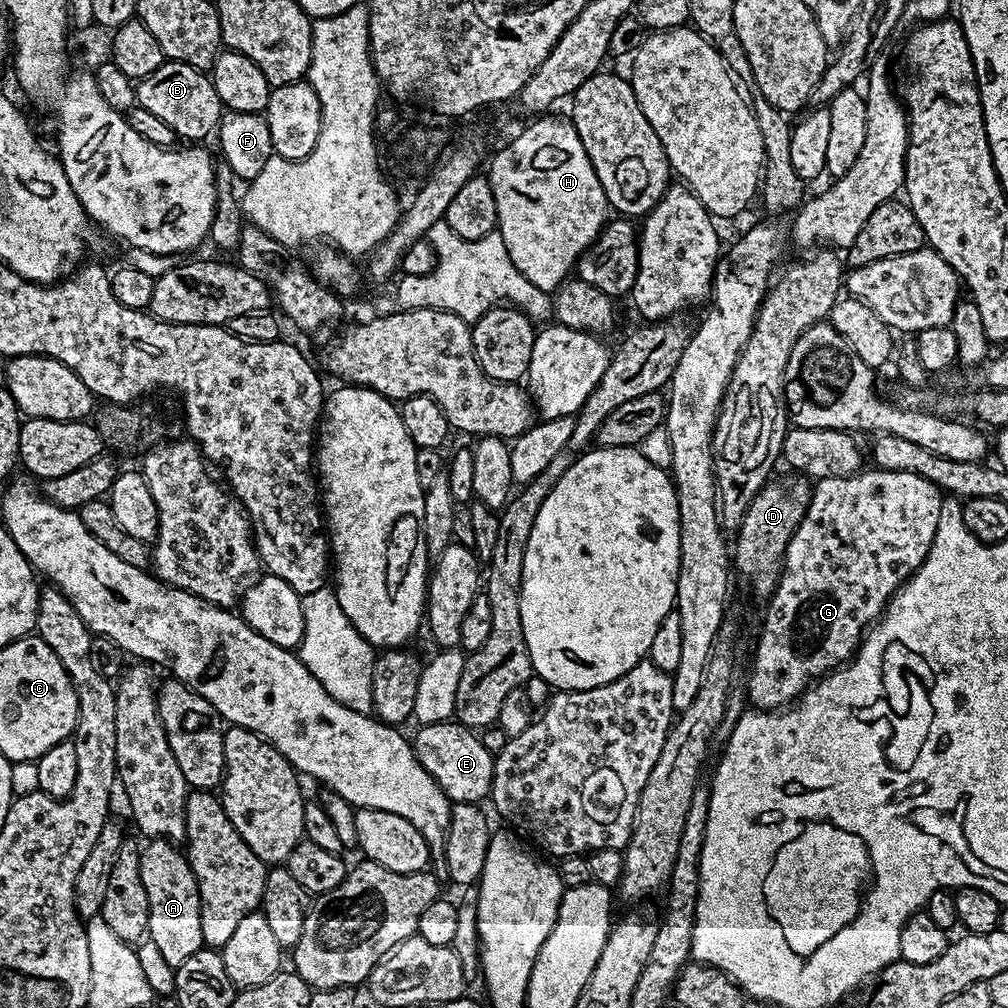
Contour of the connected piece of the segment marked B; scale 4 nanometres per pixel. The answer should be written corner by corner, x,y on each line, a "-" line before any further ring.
168,60
152,76
136,84
137,105
150,114
162,118
166,126
176,131
177,137
188,142
200,142
203,136
217,131
222,119
222,105
218,94
212,85
211,75
205,74
201,69
183,64
177,60

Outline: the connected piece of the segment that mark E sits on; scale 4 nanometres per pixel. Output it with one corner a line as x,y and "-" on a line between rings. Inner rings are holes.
448,719
442,722
434,722
433,725
419,725
415,729
416,737
411,737
410,743
418,762
438,782
438,786
447,794
452,804
480,804
489,799
492,790
492,777
496,775
496,766
494,763
493,749
488,749
482,741
479,740
477,733
471,728
467,728
455,719

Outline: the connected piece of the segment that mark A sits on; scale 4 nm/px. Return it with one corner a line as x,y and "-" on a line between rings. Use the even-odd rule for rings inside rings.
152,838
140,849
142,886
146,886
146,898
150,898
147,939
158,946
159,953
173,969
182,966
190,954
205,947
200,913
200,884
187,855
176,848
179,847
171,840

